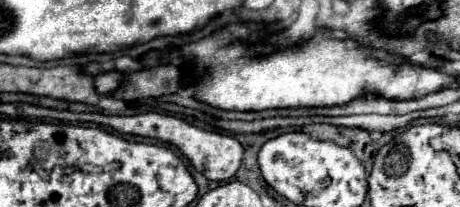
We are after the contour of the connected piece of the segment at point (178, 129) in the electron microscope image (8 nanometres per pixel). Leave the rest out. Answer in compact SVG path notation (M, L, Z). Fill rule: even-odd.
M46 108L42 118L54 118L54 120L62 120L62 122L92 122L92 124L108 126L108 128L120 132L120 134L160 138L162 142L170 142L170 144L178 146L182 150L182 154L194 164L194 168L198 172L202 172L208 180L214 180L214 182L230 180L238 172L240 162L242 162L242 154L244 154L242 144L234 136L230 136L230 134L208 132L208 130L202 130L202 128L196 128L196 126L188 124L182 118L168 116L168 114L158 114L158 112L146 112L146 114L136 114L136 116L106 116L106 114L98 114L98 112L78 114L78 112L66 112L66 110Z

